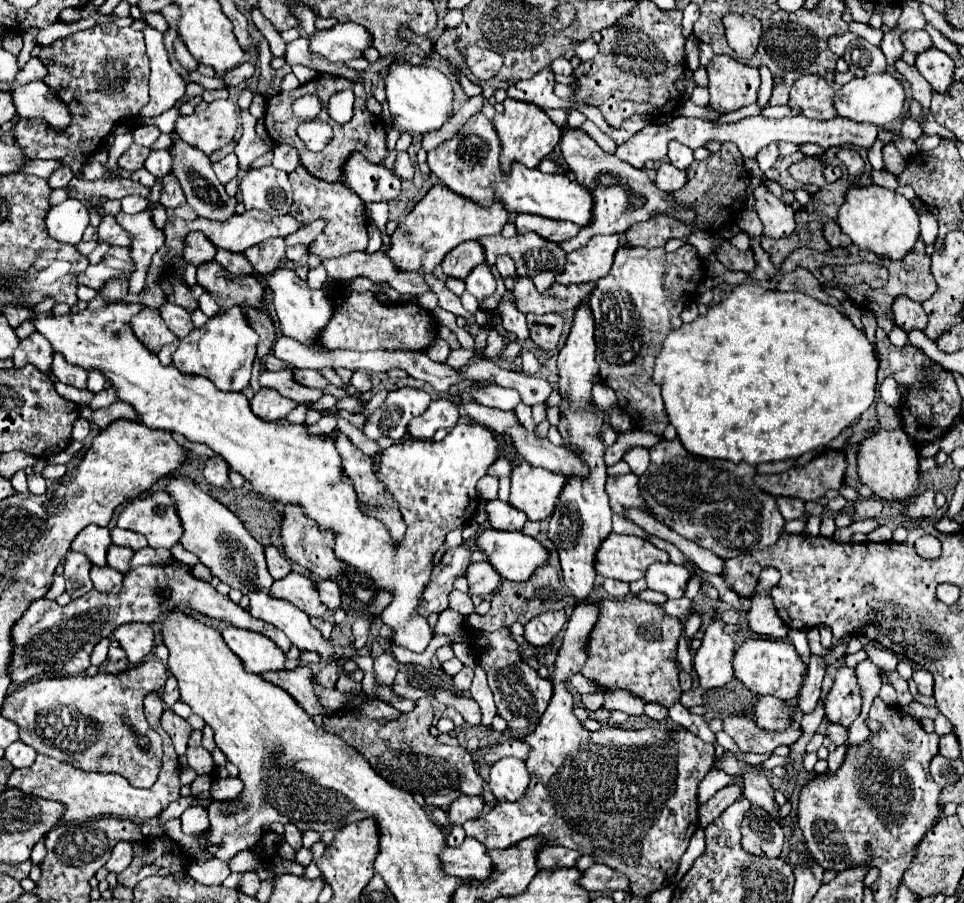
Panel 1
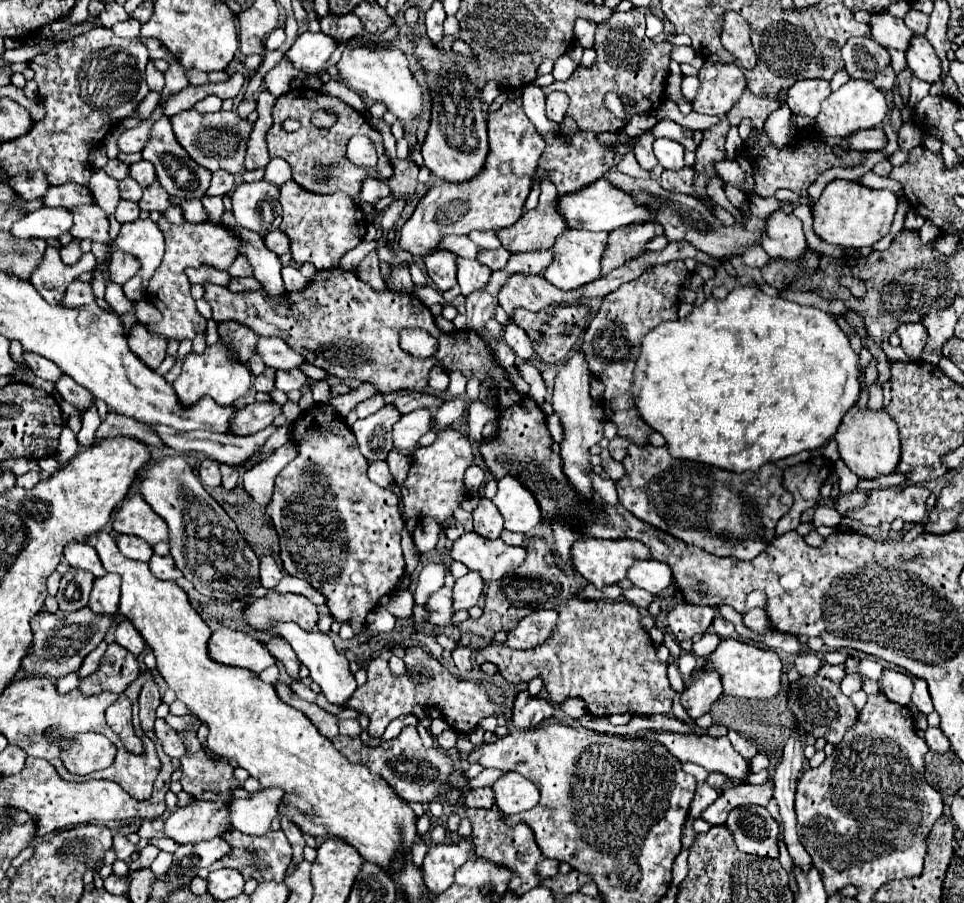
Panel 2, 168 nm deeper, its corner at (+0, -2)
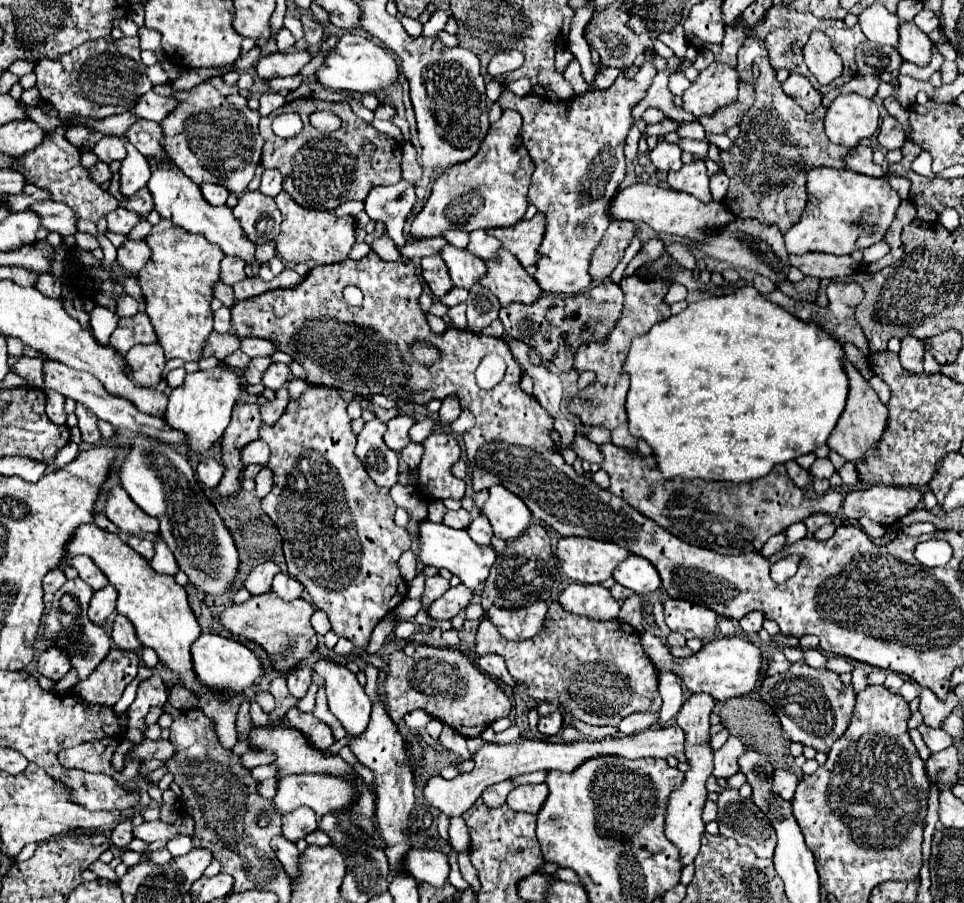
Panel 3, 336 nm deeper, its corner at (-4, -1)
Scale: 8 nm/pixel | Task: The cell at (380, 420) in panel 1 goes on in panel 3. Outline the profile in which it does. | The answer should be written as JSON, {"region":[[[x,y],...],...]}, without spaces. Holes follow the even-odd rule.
{"region":[[[372,419],[364,425],[358,435],[358,443],[354,455],[362,461],[362,467],[370,475],[370,479],[378,487],[394,487],[398,481],[398,455],[386,447],[382,435],[386,431],[386,423]]]}

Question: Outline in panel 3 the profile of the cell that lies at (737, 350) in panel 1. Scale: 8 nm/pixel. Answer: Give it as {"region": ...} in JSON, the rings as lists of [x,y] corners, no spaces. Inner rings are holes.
{"region":[[[740,287],[732,295],[722,297],[708,297],[696,303],[690,303],[682,313],[672,315],[666,321],[656,323],[648,333],[634,337],[632,347],[628,351],[628,357],[624,361],[622,373],[630,375],[630,391],[626,397],[626,413],[630,419],[630,433],[636,439],[644,439],[652,447],[652,455],[658,461],[658,469],[662,477],[674,479],[704,479],[704,481],[754,481],[758,477],[764,477],[774,465],[786,463],[790,459],[798,459],[800,455],[812,453],[814,449],[826,445],[826,439],[830,437],[848,397],[848,377],[842,369],[842,345],[828,333],[824,333],[820,327],[812,323],[804,323],[778,305],[766,301],[754,287]]]}

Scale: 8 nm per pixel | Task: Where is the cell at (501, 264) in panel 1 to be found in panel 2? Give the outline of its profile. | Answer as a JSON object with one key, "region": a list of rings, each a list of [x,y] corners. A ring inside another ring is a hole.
{"region":[[[498,248],[498,250],[484,250],[478,256],[478,262],[488,266],[490,270],[500,270],[500,268],[506,266],[508,258],[510,258],[510,252],[506,248]]]}

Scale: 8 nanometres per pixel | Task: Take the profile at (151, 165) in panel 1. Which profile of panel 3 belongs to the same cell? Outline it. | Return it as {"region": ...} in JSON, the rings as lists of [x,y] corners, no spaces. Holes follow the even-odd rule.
{"region":[[[124,137],[124,141],[126,141],[128,155],[120,167],[120,195],[130,197],[146,185],[146,181],[150,177],[150,167],[148,167],[146,157],[142,153],[138,153],[138,149],[134,149],[134,145],[130,145],[126,137]]]}

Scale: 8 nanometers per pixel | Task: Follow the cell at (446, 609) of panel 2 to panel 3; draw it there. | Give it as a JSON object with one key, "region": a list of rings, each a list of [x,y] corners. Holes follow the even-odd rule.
{"region":[[[440,575],[428,577],[424,593],[422,593],[422,609],[428,611],[428,607],[432,605],[432,601],[436,601],[438,597],[442,597],[448,589],[450,589],[450,585],[448,585],[448,581],[444,577],[440,577]]]}

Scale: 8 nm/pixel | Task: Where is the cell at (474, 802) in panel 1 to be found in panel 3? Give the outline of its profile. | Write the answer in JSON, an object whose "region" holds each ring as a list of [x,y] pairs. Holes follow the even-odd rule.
{"region":[[[502,781],[488,787],[484,793],[482,793],[482,799],[488,807],[502,807],[506,803],[506,797],[508,793],[514,789],[514,783],[512,781]]]}

